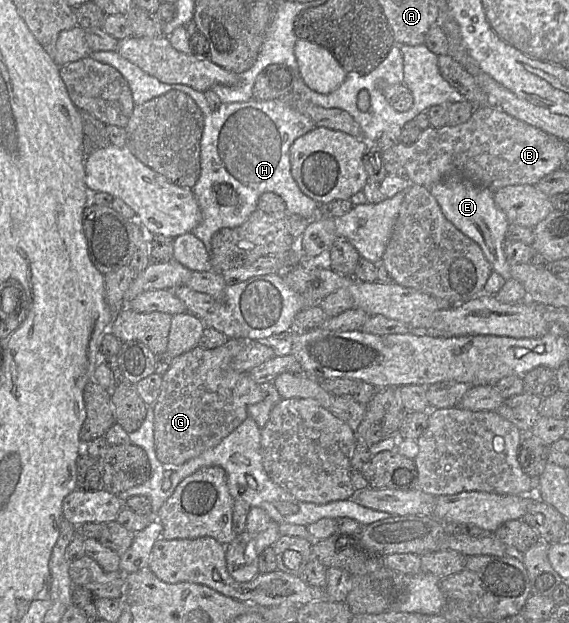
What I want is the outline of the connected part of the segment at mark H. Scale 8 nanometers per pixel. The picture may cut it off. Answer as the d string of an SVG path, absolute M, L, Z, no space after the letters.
M96 51L90 54L93 60L108 64L115 68L126 80L131 91L134 105L143 104L169 91L182 91L198 106L203 114L204 128L200 142L200 176L192 188L201 211L200 223L191 231L200 239L207 252L211 252L212 236L223 228L235 228L242 225L257 209L260 196L265 192L278 194L286 205L289 215L296 214L312 220L317 218L319 204L306 196L299 188L291 173L290 147L293 142L304 134L314 130L315 124L305 115L294 109L288 99L248 102L222 103L217 110L208 105L204 93L183 84L166 84L147 74L137 65L122 57L116 51Z

